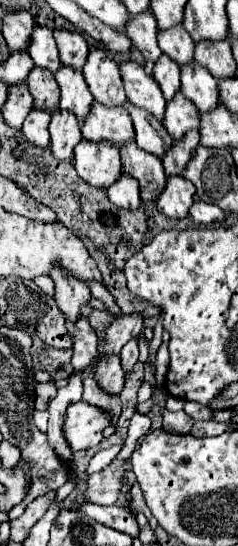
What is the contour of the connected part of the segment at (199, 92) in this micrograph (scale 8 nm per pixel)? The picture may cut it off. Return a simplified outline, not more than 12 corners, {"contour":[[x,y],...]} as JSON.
{"contour":[[195,61],[181,67],[181,93],[201,113],[221,103],[217,81]]}

